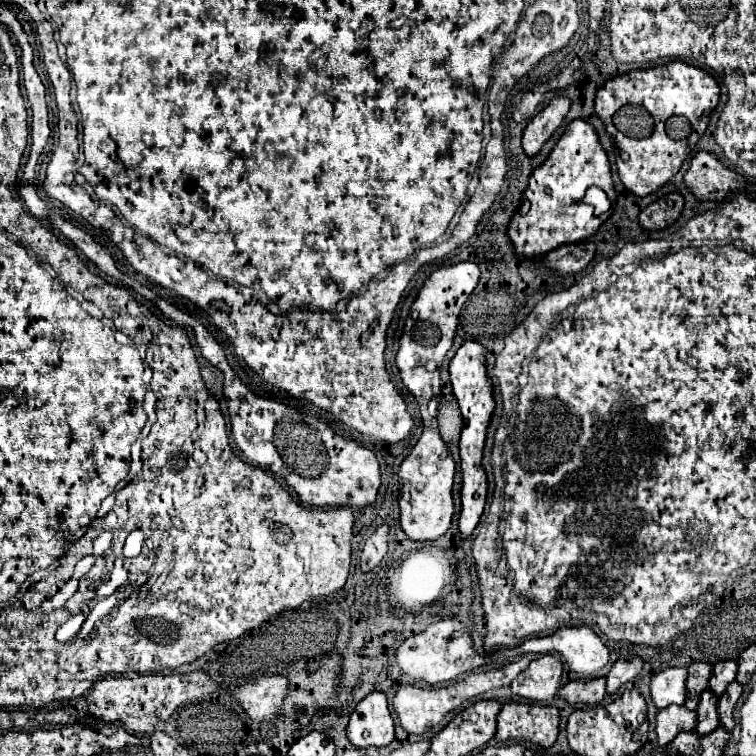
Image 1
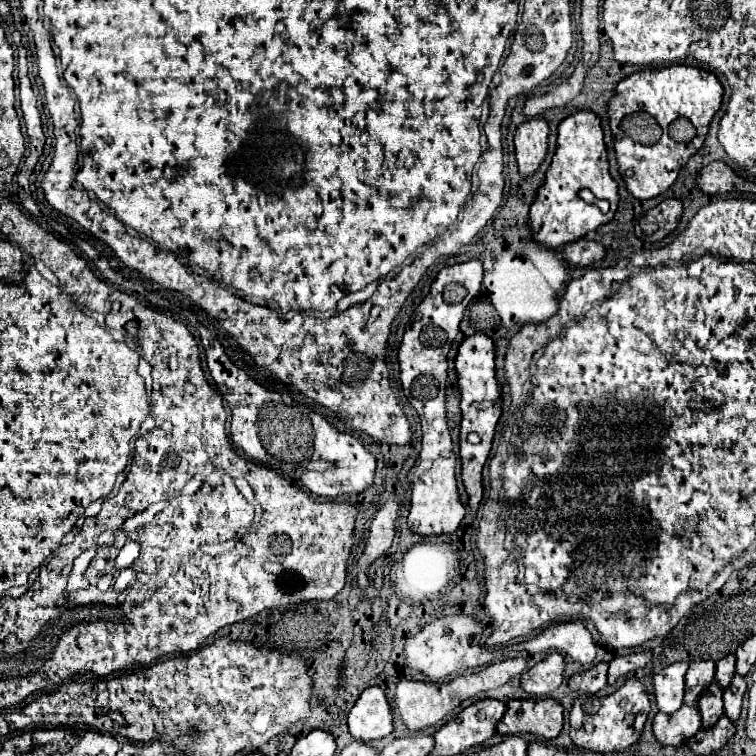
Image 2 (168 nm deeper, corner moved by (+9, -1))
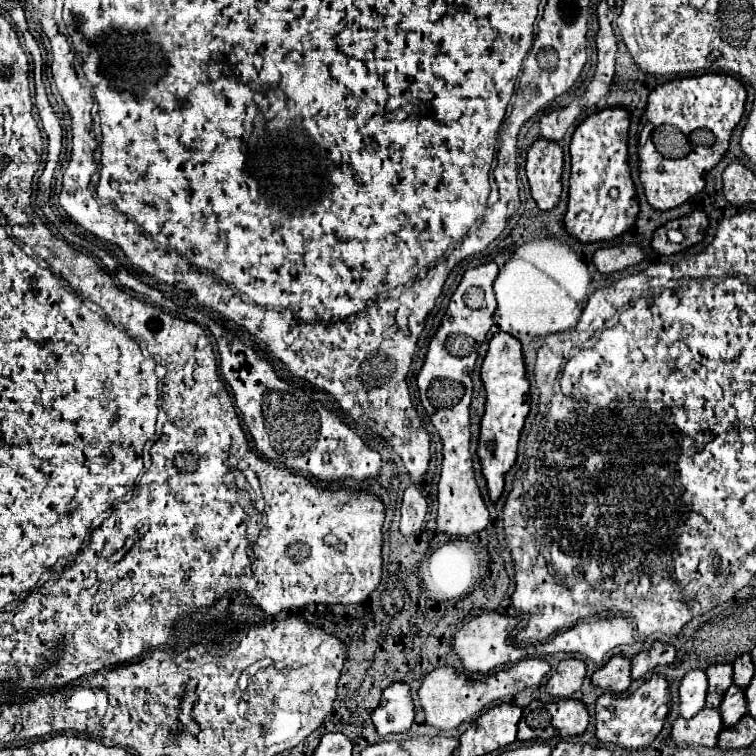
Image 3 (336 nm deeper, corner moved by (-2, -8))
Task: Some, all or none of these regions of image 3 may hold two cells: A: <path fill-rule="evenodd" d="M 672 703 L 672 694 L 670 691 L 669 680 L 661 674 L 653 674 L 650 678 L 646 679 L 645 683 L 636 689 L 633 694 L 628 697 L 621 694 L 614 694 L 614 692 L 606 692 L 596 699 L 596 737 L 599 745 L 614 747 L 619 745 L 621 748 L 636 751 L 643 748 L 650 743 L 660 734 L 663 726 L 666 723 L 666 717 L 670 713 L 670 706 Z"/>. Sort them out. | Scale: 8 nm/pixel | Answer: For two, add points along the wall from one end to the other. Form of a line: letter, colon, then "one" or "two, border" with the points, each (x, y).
A: one

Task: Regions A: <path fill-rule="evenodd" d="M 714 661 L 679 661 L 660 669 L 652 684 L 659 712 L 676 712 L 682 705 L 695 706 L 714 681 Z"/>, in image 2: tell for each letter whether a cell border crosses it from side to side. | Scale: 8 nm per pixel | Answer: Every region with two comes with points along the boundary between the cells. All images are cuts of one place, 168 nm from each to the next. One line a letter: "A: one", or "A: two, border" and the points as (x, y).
A: two, border (689, 663), (684, 674), (683, 704)

